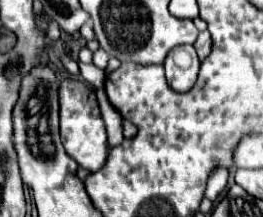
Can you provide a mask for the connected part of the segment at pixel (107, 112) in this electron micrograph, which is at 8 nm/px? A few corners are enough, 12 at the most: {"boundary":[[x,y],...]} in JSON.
{"boundary":[[80,63],[82,77],[96,79],[96,95],[108,131],[108,147],[120,145],[122,115],[110,105],[94,65]]}

